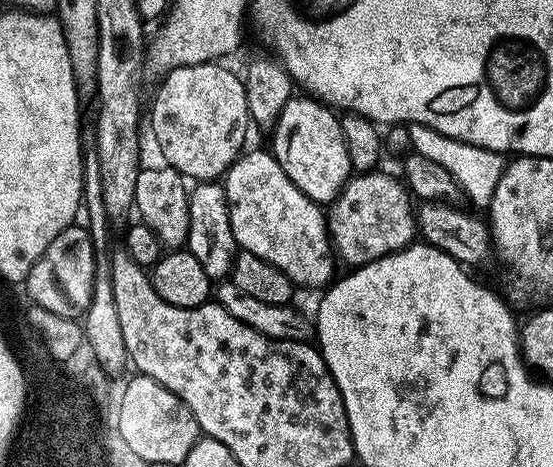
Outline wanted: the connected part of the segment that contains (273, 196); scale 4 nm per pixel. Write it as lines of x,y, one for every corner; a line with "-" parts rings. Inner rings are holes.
249,150
239,156
224,175
232,236
241,249
280,268
295,287
329,287
335,277
336,255
330,244
330,228
323,207
304,196
304,192
288,180
273,153

